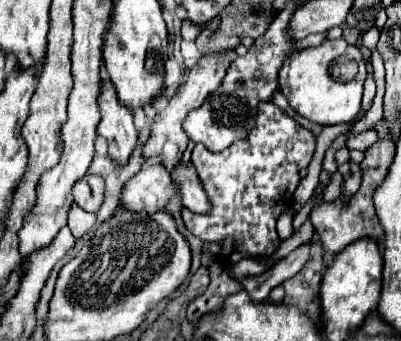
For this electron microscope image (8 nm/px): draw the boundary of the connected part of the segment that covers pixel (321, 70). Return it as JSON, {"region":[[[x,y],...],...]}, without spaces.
{"region":[[[327,38],[323,44],[315,48],[303,48],[283,62],[279,70],[279,88],[299,116],[321,126],[331,126],[353,120],[361,110],[365,78],[367,70],[365,62],[361,60],[361,50],[347,44],[343,38]]]}

